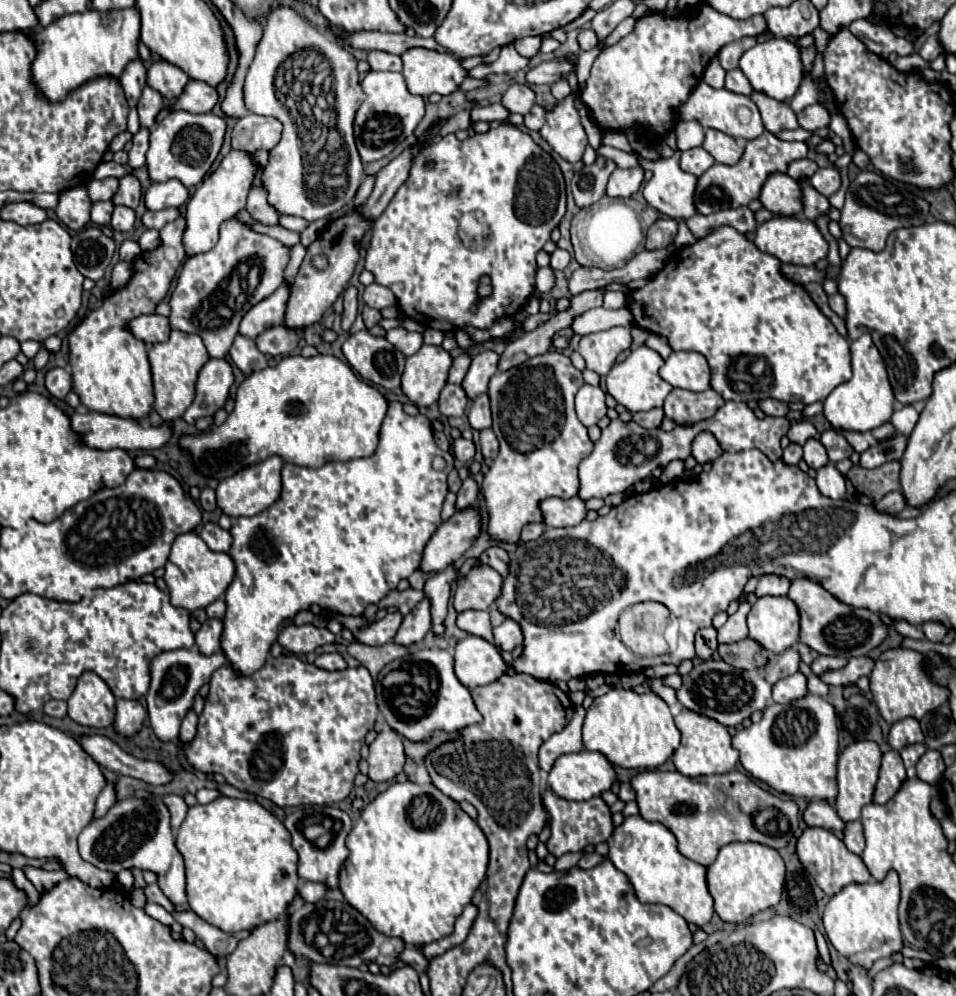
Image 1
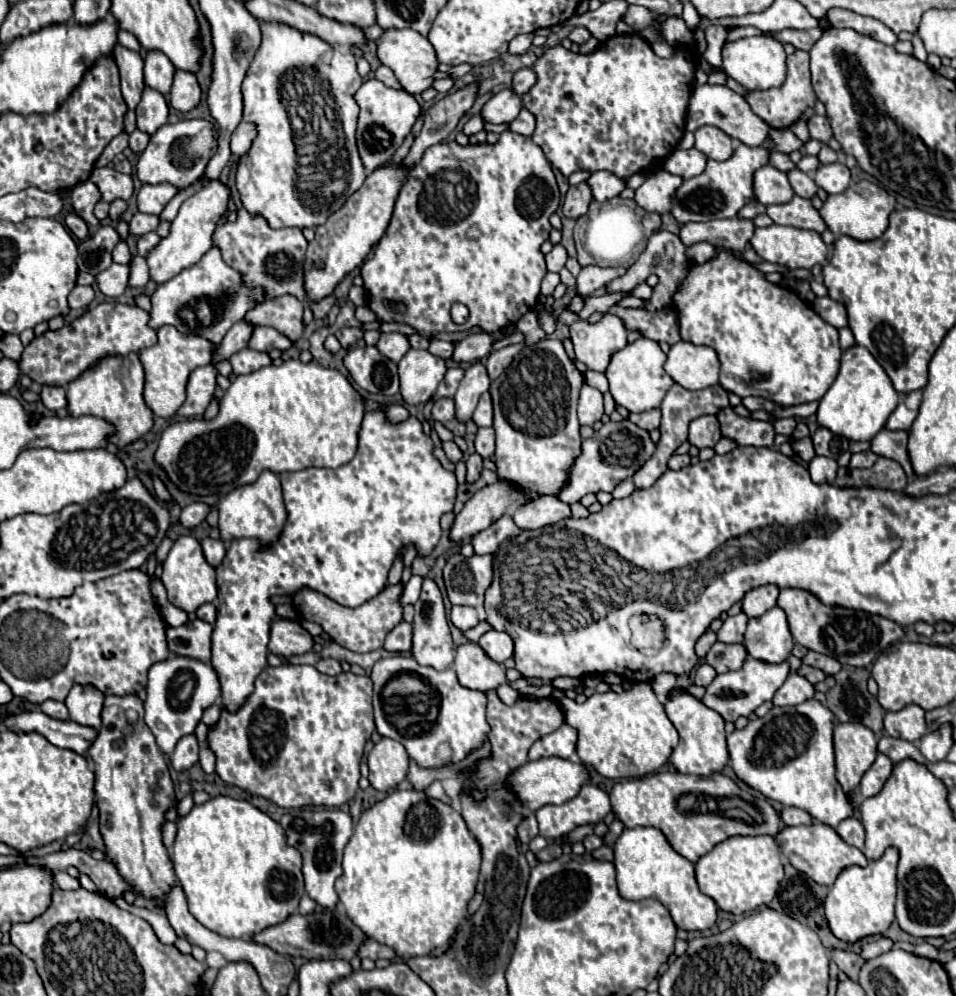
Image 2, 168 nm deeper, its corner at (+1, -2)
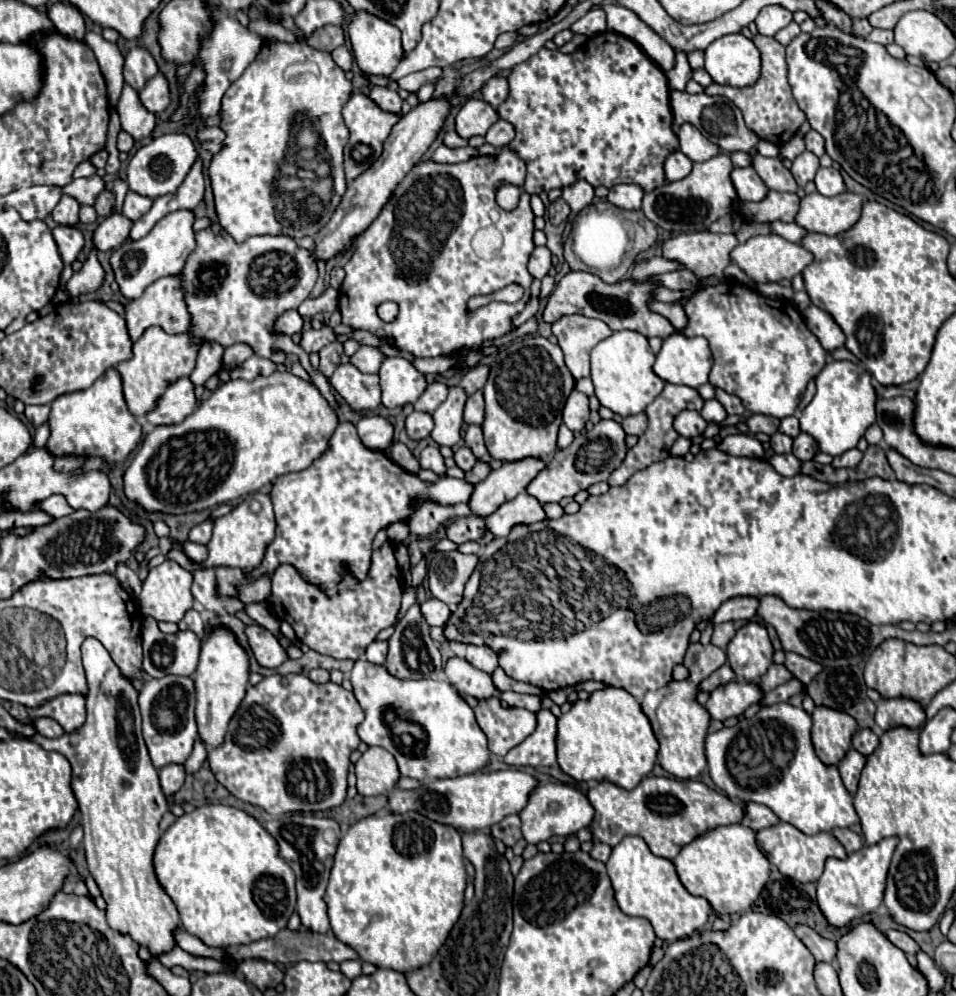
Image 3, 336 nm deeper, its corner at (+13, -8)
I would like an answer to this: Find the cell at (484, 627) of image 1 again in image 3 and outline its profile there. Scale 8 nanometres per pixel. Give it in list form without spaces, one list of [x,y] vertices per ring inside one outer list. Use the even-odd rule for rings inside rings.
[[[428,599],[422,603],[422,615],[426,617],[426,621],[430,625],[438,625],[438,627],[444,627],[452,615],[452,611],[448,609],[446,603],[438,601],[438,599]]]

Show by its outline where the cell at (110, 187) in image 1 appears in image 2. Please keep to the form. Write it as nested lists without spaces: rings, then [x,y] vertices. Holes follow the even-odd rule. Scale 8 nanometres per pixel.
[[[86,181],[86,183],[78,183],[76,185],[76,191],[72,189],[70,193],[70,201],[72,201],[72,207],[76,209],[76,213],[90,225],[98,225],[98,219],[94,217],[92,209],[94,205],[100,201],[100,191],[94,183]]]

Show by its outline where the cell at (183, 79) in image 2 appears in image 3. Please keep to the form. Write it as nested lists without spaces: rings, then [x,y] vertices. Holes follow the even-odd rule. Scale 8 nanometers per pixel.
[[[158,73],[140,91],[140,101],[150,113],[160,113],[170,105],[170,83],[164,73]]]

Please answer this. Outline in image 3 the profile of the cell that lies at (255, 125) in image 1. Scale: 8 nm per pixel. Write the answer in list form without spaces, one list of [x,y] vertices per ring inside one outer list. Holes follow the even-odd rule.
[[[218,127],[218,129],[200,129],[198,133],[200,141],[202,141],[202,147],[212,151],[212,153],[218,153],[222,147],[224,147],[224,139],[226,139],[226,133]]]

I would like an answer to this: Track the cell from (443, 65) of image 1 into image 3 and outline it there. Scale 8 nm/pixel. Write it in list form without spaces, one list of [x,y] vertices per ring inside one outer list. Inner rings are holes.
[[[356,13],[348,21],[348,37],[354,59],[364,73],[390,75],[404,57],[398,29],[368,13]]]

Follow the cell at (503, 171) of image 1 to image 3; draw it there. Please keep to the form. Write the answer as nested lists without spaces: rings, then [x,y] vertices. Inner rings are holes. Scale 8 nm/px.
[[[508,145],[500,147],[496,155],[472,157],[464,163],[444,165],[436,161],[422,161],[412,167],[412,171],[404,177],[404,181],[396,187],[390,201],[380,211],[378,219],[358,235],[354,243],[354,253],[350,261],[344,265],[346,279],[340,287],[340,313],[342,323],[366,329],[380,337],[394,337],[396,345],[404,351],[410,351],[416,357],[438,357],[438,355],[452,355],[462,347],[478,347],[484,339],[496,339],[512,329],[512,317],[524,309],[530,299],[530,283],[532,275],[528,273],[528,257],[534,251],[534,213],[530,209],[530,195],[522,191],[520,203],[512,211],[504,211],[496,203],[496,191],[510,183],[522,187],[526,179],[526,163],[514,149]],[[496,225],[502,233],[504,241],[496,257],[480,259],[472,249],[474,233]],[[506,285],[522,285],[524,297],[516,303],[498,303],[492,301],[486,307],[476,309],[474,313],[466,311],[466,301],[474,295],[494,293],[504,289]],[[382,301],[396,301],[400,311],[392,323],[384,323],[376,315],[376,305]]]

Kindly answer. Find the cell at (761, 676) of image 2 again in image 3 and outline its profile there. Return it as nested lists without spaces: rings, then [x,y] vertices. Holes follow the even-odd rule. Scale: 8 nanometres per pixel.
[[[728,681],[710,693],[706,711],[712,719],[726,721],[728,717],[742,715],[750,705],[762,699],[762,689],[752,681]]]

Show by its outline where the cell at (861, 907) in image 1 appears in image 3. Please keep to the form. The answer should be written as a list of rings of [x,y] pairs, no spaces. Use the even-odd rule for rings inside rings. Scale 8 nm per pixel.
[[[888,837],[876,845],[870,847],[864,845],[858,853],[848,855],[846,861],[840,859],[826,861],[826,869],[816,883],[816,889],[818,889],[818,907],[832,927],[842,929],[854,919],[866,917],[880,907],[894,847],[896,847],[896,837]]]

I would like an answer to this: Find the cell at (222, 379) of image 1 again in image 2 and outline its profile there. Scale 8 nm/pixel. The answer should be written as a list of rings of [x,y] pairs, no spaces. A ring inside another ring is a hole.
[[[212,365],[198,367],[190,373],[186,395],[188,401],[176,411],[180,417],[202,417],[216,389],[216,369]]]

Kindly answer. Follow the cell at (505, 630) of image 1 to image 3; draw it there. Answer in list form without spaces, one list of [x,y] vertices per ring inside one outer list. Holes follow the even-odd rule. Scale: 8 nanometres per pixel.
[[[468,645],[466,661],[486,673],[492,673],[498,667],[498,655],[488,645]]]

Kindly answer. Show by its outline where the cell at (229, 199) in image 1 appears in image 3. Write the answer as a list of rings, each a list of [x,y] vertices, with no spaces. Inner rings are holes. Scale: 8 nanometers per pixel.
[[[180,209],[174,213],[168,213],[162,221],[158,221],[154,225],[154,229],[140,241],[126,241],[122,247],[118,247],[112,257],[112,269],[116,275],[116,281],[120,285],[120,291],[126,299],[136,299],[144,293],[144,289],[148,285],[152,285],[156,279],[166,277],[166,275],[174,275],[180,273],[186,265],[188,255],[194,251],[196,247],[196,239],[194,239],[194,211],[188,209]]]

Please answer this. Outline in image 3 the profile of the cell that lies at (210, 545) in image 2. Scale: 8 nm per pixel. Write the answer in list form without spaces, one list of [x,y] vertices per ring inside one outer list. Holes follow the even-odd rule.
[[[200,567],[194,571],[192,595],[212,613],[238,613],[244,611],[244,603],[240,599],[224,599],[216,595],[216,577],[212,567]]]

